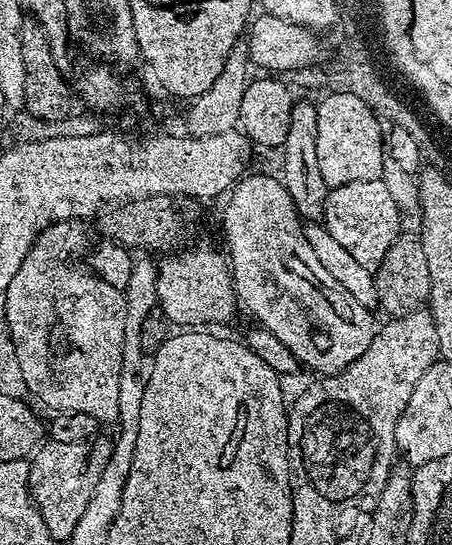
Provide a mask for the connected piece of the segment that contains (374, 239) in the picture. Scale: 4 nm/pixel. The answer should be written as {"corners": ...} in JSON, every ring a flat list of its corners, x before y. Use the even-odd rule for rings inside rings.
{"corners":[[378,179,347,183,330,189,329,198,325,200,323,224,352,258,373,267,381,262,383,255,387,255,391,243,402,232,403,218,384,180]]}

